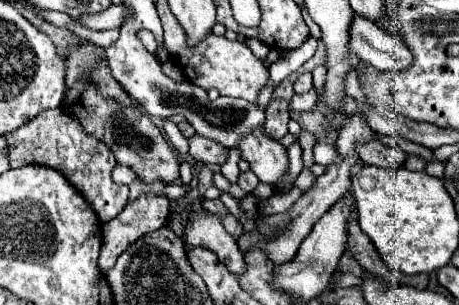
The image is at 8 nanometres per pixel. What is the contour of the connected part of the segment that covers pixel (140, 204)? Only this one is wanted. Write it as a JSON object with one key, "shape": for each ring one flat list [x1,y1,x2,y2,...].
{"shape":[[148,193,148,195,142,195,140,199,128,203,118,217,114,217,110,223,106,223,102,227,102,249,100,249,100,257,98,257,100,273,106,275,114,267,118,255,122,251,126,251,126,247,130,247,130,243,134,243,138,237,164,227,166,217,168,217,168,199,166,197,156,197,156,195]]}

